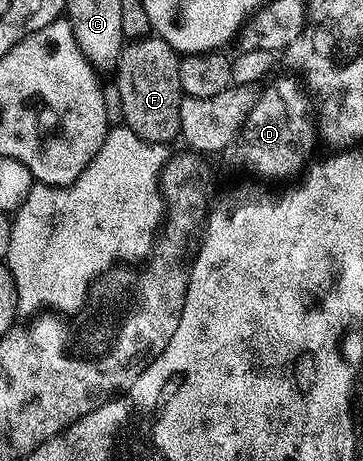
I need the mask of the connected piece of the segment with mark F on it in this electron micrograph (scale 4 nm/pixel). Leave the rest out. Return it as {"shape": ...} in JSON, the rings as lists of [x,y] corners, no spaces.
{"shape":[[[150,33],[148,35],[142,36],[140,39],[128,40],[122,46],[121,56],[117,59],[117,66],[115,68],[115,74],[117,74],[117,99],[121,102],[121,115],[123,118],[124,126],[129,127],[133,130],[135,134],[138,135],[143,141],[148,143],[164,143],[166,145],[172,144],[172,139],[175,140],[180,136],[181,126],[179,125],[179,105],[181,104],[183,98],[183,92],[181,86],[179,85],[179,65],[181,64],[179,58],[179,52],[176,51],[171,45],[167,45],[167,41],[163,41],[155,33]]]}

